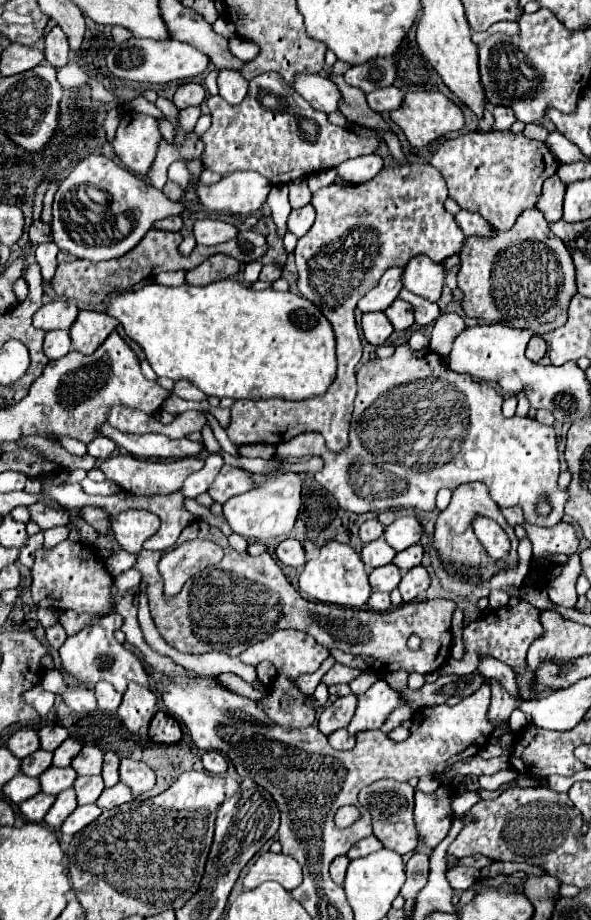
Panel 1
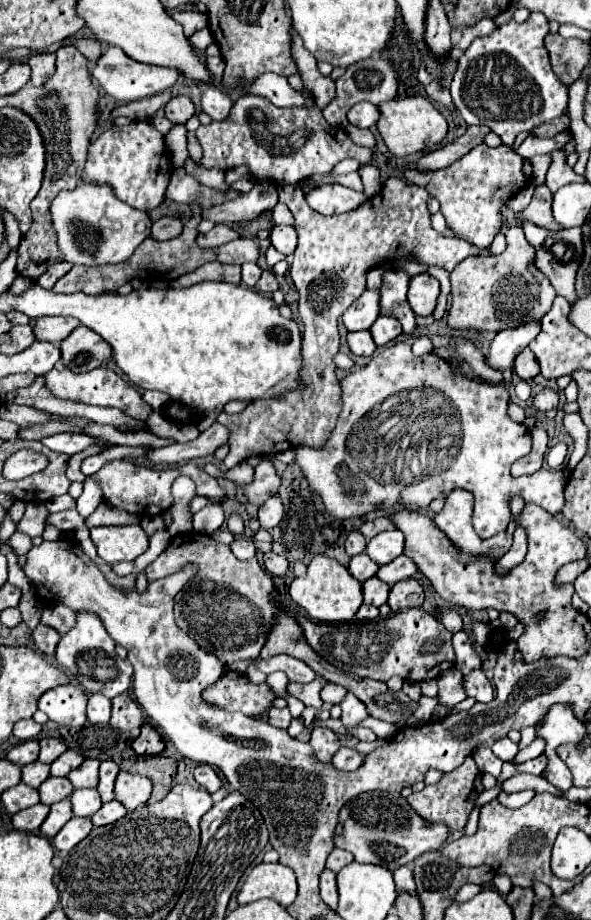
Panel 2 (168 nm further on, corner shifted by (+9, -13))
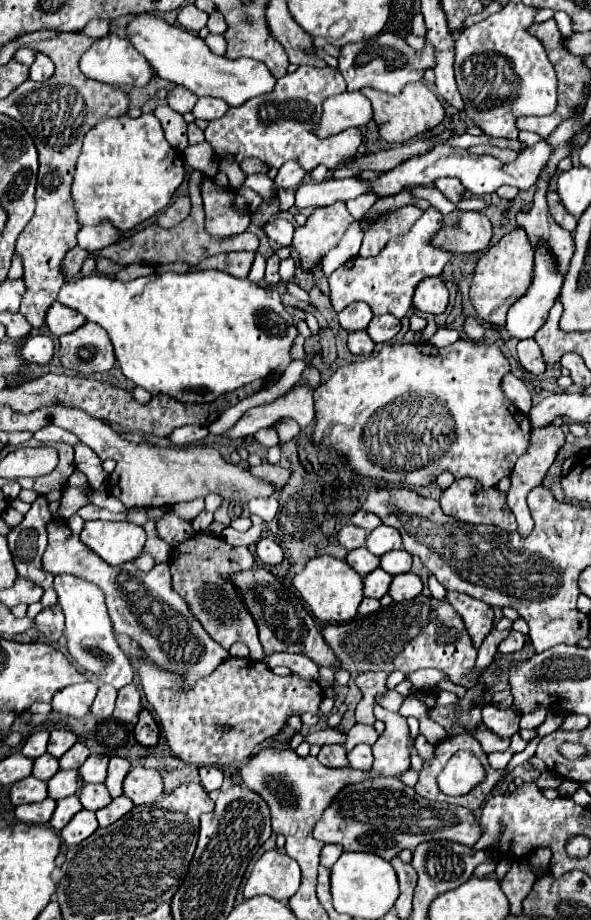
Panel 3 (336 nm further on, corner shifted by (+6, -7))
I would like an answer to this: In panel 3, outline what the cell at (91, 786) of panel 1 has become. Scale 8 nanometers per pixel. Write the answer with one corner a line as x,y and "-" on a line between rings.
103,783
101,785
85,785
79,793
79,799
81,799
83,807
89,811
99,811
101,807
107,807
113,801

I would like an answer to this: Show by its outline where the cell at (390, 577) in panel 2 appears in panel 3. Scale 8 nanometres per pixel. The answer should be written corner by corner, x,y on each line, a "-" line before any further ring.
405,549
389,551
381,557
381,569
389,571
391,575
401,575
411,571
411,555

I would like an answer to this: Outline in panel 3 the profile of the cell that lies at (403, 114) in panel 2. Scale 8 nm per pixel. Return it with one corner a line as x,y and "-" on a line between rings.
411,83
405,85
405,89
399,95
387,95
381,93
377,89
363,89
361,91
373,105
373,121
379,125
379,135
391,143
391,145
401,145
409,139
413,139
415,135
437,127
443,117
445,117
445,109
441,105
441,101
437,99
437,95
423,83

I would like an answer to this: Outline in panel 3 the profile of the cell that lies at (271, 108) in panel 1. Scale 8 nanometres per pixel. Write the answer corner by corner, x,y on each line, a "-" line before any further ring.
299,67
295,73
287,73
277,79
271,93
257,95
237,109
229,109
223,117
209,123
205,137
219,157
231,161
243,161
255,157
269,167
281,167
285,161
295,159
303,169
313,171
317,165
335,169
341,161
351,159
361,145
359,129
347,129
331,139
313,137
313,125
321,119
321,101
325,97
345,91
345,79
337,67

